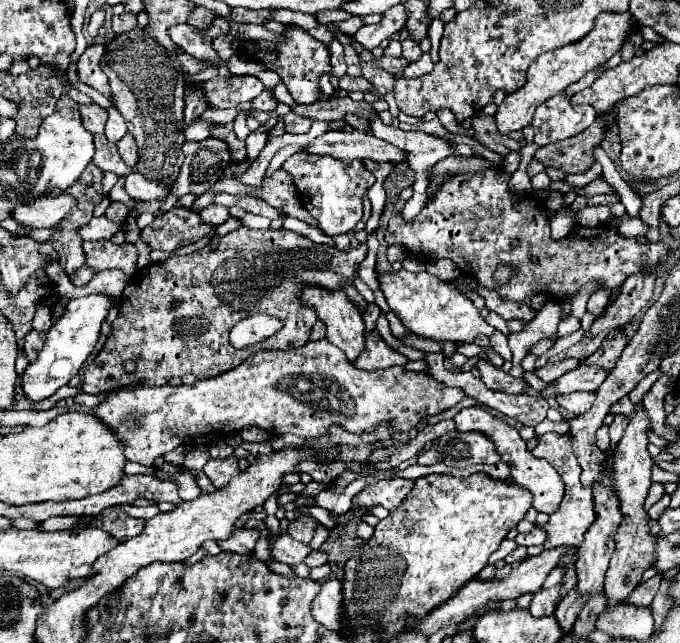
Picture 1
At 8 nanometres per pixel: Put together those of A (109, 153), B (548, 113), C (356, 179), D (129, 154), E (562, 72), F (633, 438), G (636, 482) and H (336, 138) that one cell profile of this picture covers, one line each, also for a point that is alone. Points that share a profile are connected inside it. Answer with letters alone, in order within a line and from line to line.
A
B
C
D
E
F G
H

